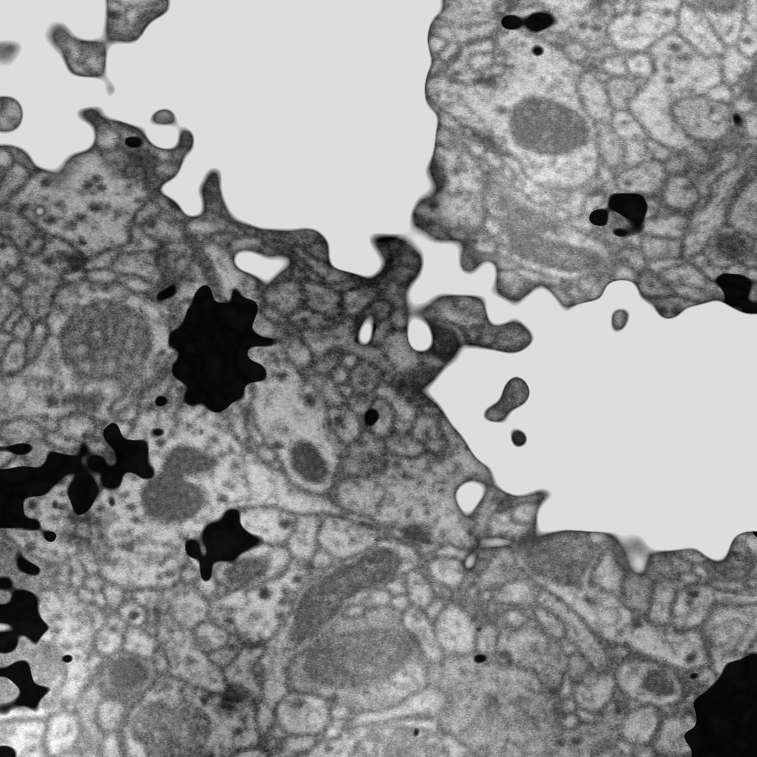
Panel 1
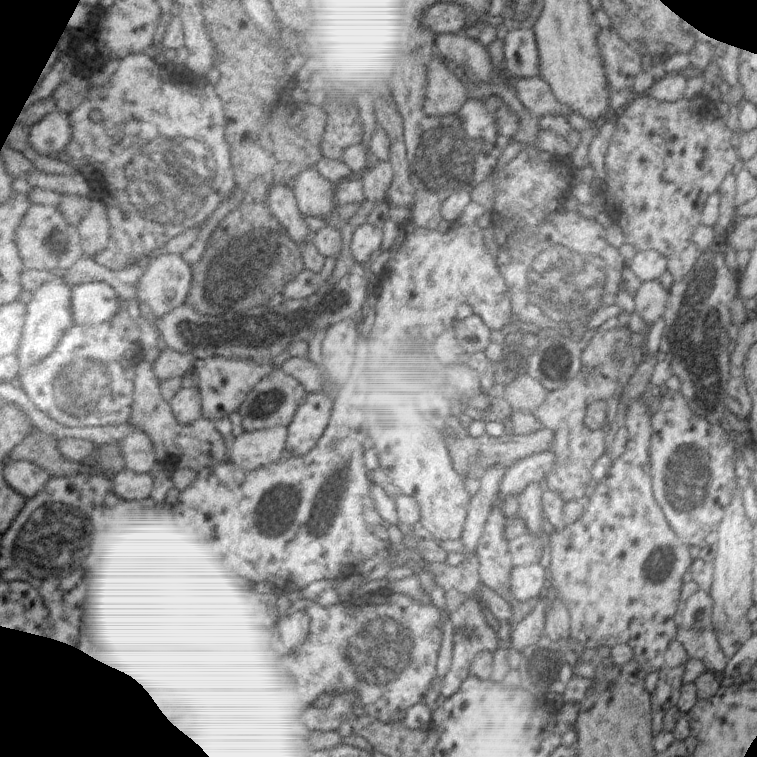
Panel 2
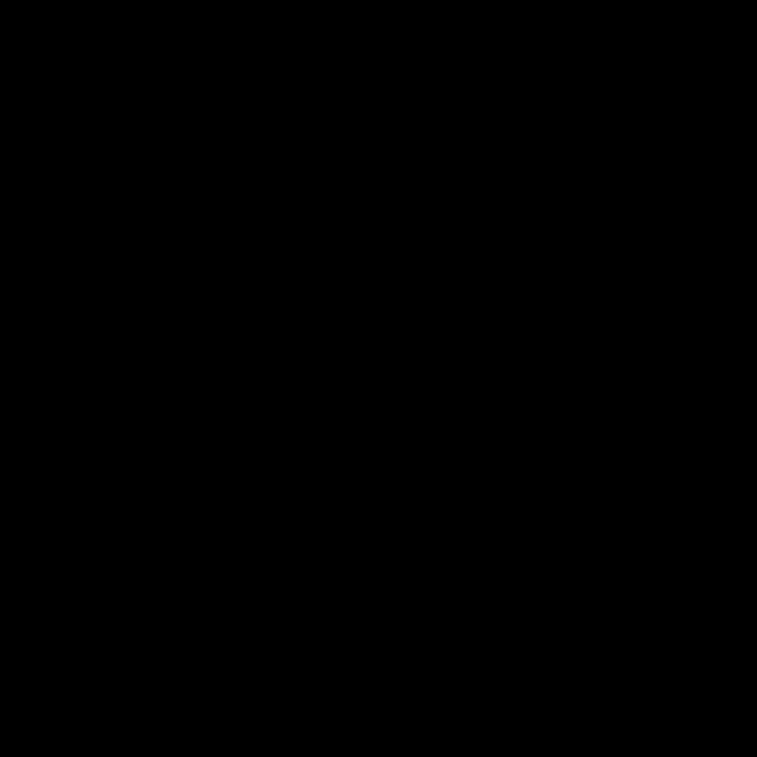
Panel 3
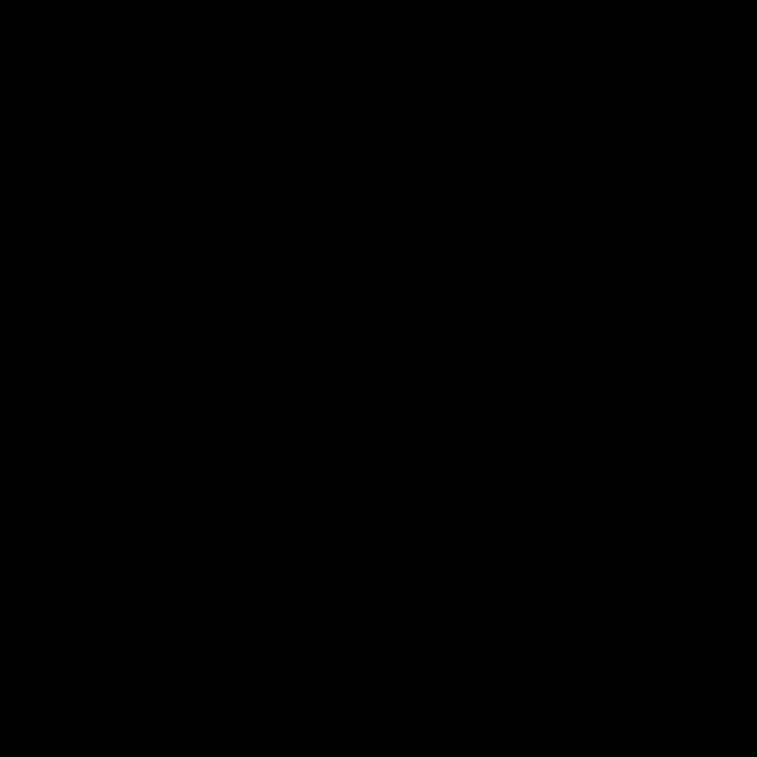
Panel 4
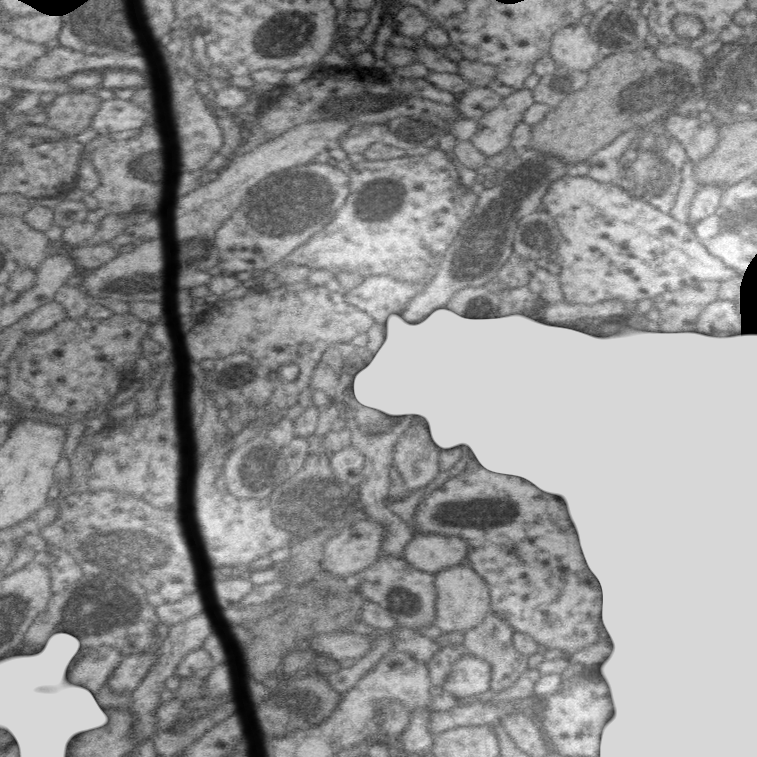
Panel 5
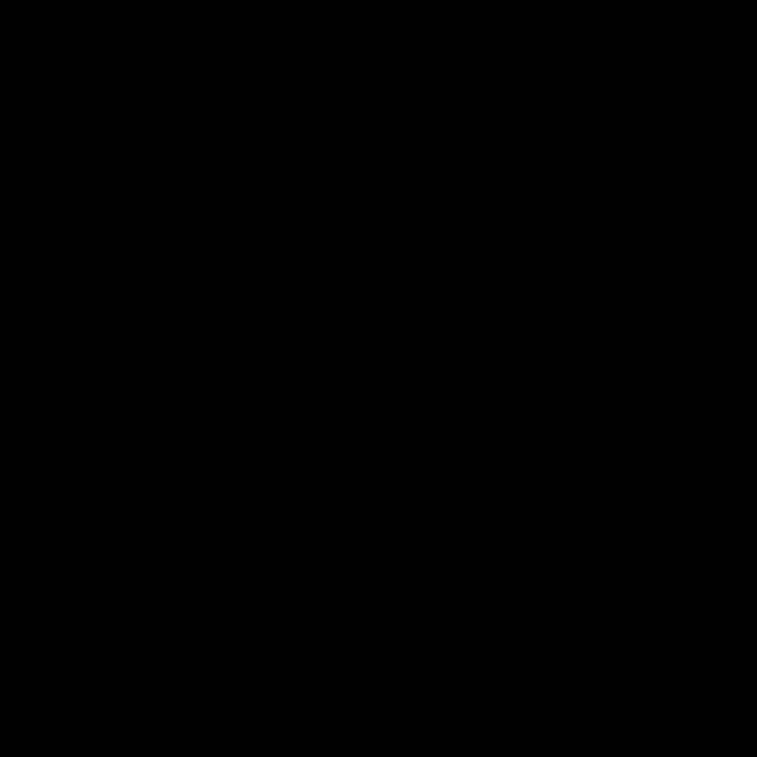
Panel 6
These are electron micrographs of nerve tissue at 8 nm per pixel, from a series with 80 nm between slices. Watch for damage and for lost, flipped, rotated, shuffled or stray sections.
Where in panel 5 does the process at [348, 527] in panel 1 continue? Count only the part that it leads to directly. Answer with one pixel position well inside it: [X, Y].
[357, 547]

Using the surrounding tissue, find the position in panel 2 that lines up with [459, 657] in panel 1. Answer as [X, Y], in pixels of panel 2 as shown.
[300, 182]

